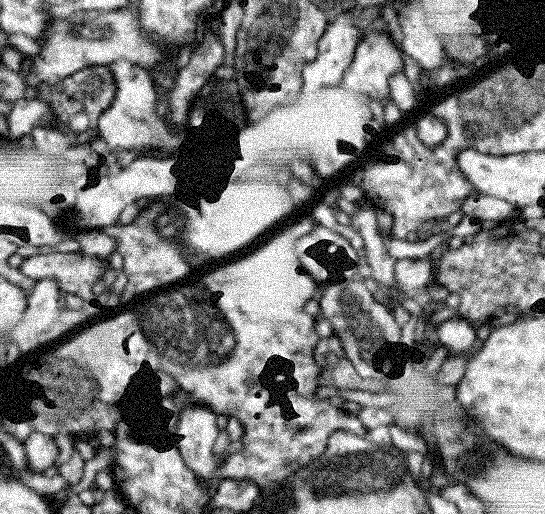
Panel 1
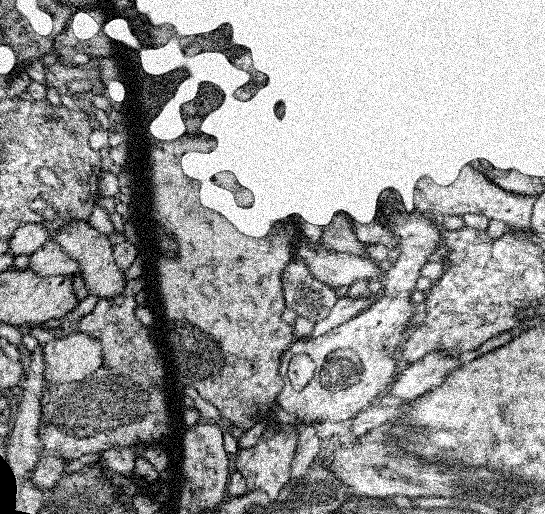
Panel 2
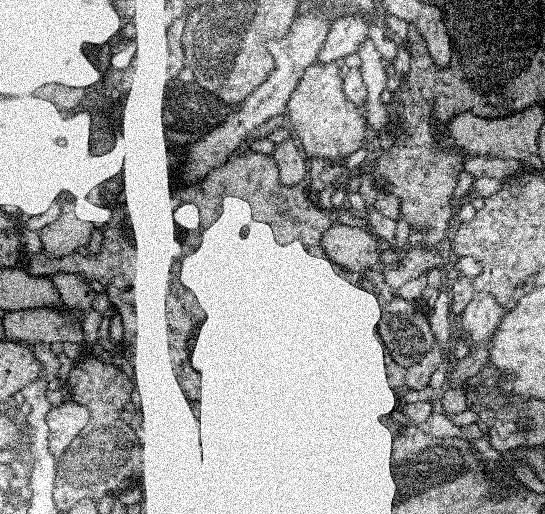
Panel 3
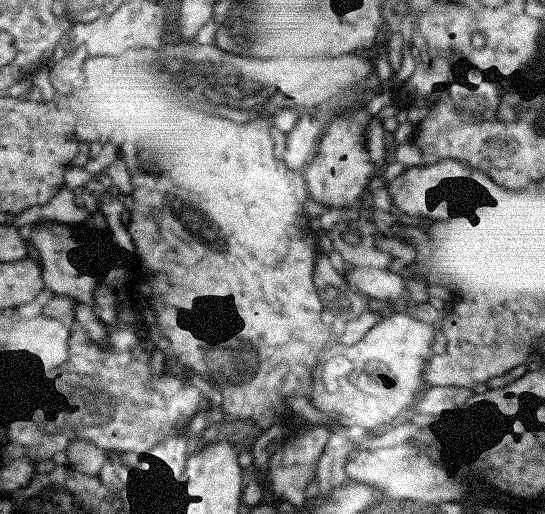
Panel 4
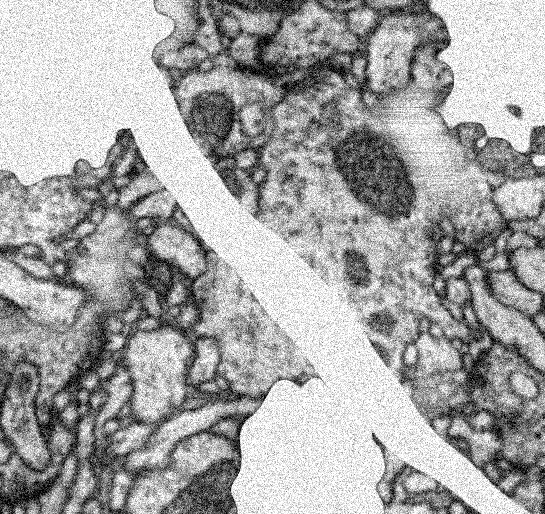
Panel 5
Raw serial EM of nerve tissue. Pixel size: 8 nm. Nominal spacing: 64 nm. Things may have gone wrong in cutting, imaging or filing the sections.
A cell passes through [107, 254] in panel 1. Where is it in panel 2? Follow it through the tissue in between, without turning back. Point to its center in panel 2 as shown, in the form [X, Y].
[125, 256]

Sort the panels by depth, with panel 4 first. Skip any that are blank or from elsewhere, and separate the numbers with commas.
4, 2, 5, 3, 1

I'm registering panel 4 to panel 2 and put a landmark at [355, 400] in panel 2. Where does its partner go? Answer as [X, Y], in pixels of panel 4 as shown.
[397, 406]

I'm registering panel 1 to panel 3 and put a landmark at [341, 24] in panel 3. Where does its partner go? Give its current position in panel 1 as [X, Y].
[360, 57]

